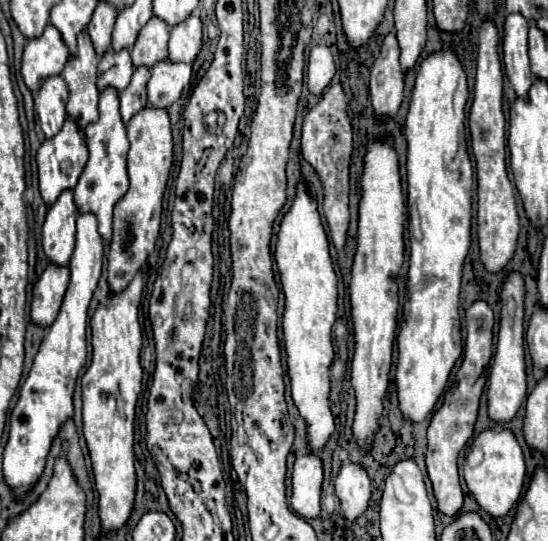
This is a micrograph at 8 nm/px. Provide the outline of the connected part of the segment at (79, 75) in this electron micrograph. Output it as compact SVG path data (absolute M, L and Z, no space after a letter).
M83 31L79 37L79 53L77 57L69 57L63 79L69 85L69 101L67 101L67 117L71 117L79 129L85 129L89 123L95 123L99 117L97 99L99 91L95 85L95 71L99 57L93 51L89 35Z

